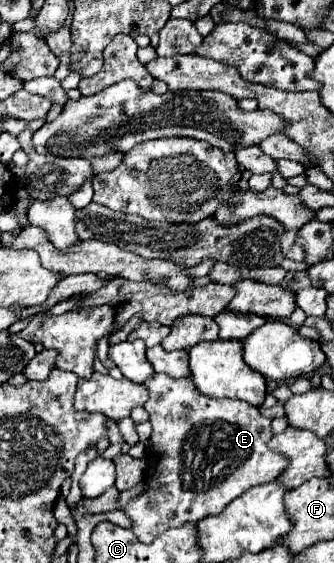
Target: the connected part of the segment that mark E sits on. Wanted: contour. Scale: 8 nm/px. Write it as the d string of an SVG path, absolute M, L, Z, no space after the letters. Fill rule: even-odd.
M156 373L144 383L144 387L150 393L144 409L150 413L152 423L152 445L146 455L148 469L144 477L148 491L124 507L126 515L132 519L132 533L140 541L152 543L152 539L164 529L180 527L186 521L198 523L204 517L218 515L238 495L254 485L278 479L278 475L288 467L288 459L268 447L268 441L272 439L272 419L262 417L254 405L244 401L216 401L212 397L200 397L200 393L192 389L190 377L174 379L166 373Z

